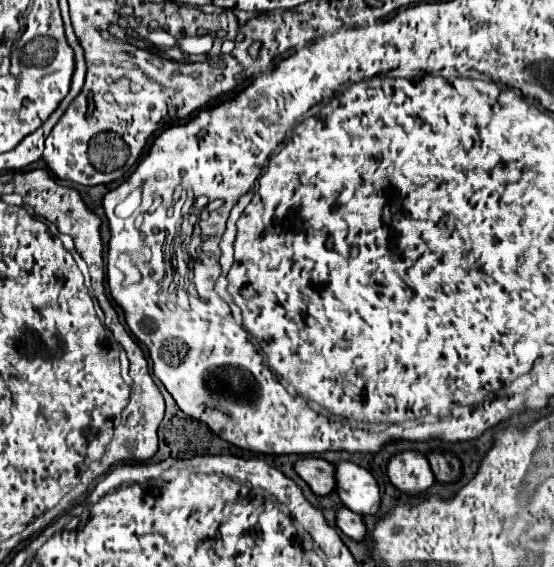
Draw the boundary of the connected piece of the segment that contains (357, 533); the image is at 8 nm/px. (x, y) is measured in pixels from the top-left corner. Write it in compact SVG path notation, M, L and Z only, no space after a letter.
M340 508L338 514L336 514L336 524L338 528L352 540L356 542L362 542L366 536L368 536L368 530L366 530L366 524L364 524L364 518L356 512L350 512L348 508Z

